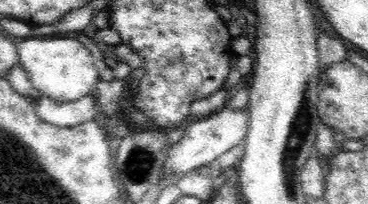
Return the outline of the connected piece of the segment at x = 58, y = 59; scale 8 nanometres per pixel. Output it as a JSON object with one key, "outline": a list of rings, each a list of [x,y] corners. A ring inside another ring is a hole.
{"outline":[[[76,37],[74,39],[22,39],[22,41],[18,41],[18,43],[16,43],[16,47],[19,55],[19,66],[22,67],[24,71],[26,71],[33,87],[40,90],[42,92],[42,95],[52,97],[55,100],[61,102],[69,102],[76,101],[77,99],[80,99],[81,97],[84,97],[84,95],[88,95],[90,93],[95,94],[97,90],[96,83],[98,83],[99,80],[98,69],[96,69],[96,65],[94,65],[94,59],[92,58],[92,53],[90,50],[88,50],[84,44],[78,41]]]}

